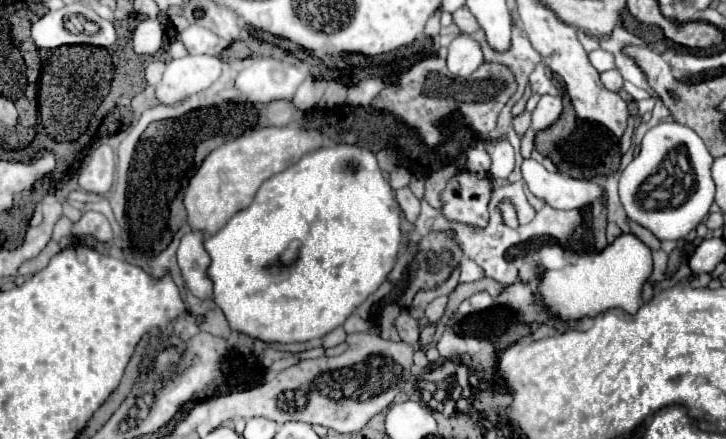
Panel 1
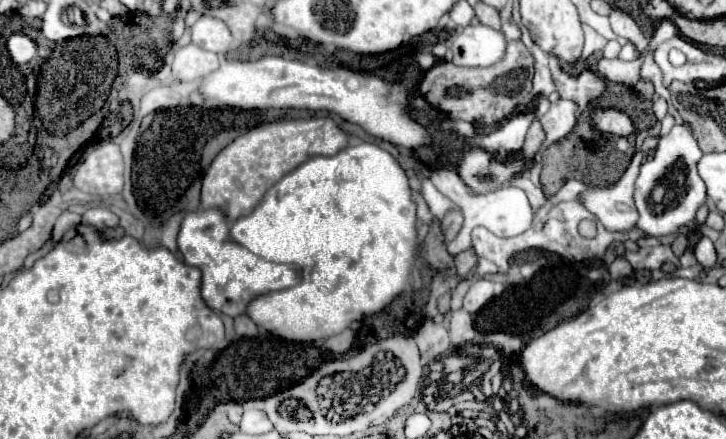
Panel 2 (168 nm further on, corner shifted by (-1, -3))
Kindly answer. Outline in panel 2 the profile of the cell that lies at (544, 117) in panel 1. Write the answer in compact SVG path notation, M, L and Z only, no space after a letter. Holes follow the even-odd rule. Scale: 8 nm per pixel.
M555 101L551 103L549 111L541 117L541 127L545 131L545 141L541 143L541 149L547 149L549 145L553 145L555 141L563 139L573 127L575 127L575 119L577 119L577 111L575 111L575 103L571 101Z

